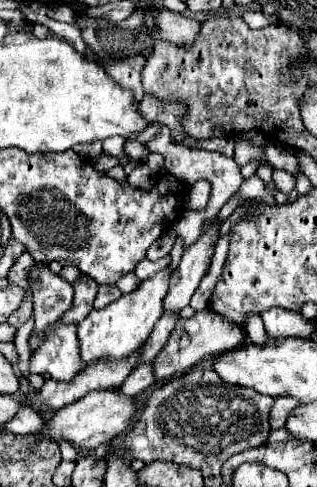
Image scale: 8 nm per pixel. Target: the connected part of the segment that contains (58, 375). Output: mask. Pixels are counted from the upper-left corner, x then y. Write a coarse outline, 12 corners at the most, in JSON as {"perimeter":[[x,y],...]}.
{"perimeter":[[75,324],[33,352],[31,372],[68,382],[83,368]]}

